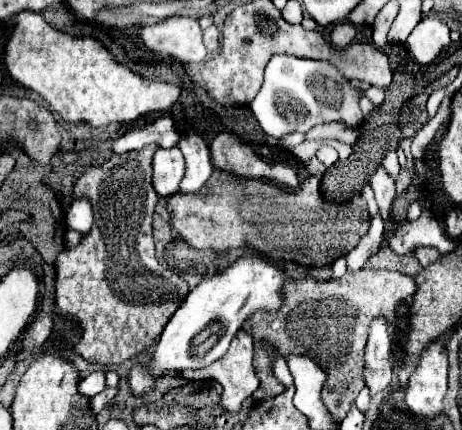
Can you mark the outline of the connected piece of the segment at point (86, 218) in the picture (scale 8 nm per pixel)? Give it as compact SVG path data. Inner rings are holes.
M75 200L73 206L67 210L67 228L87 234L93 224L93 212L87 200Z

